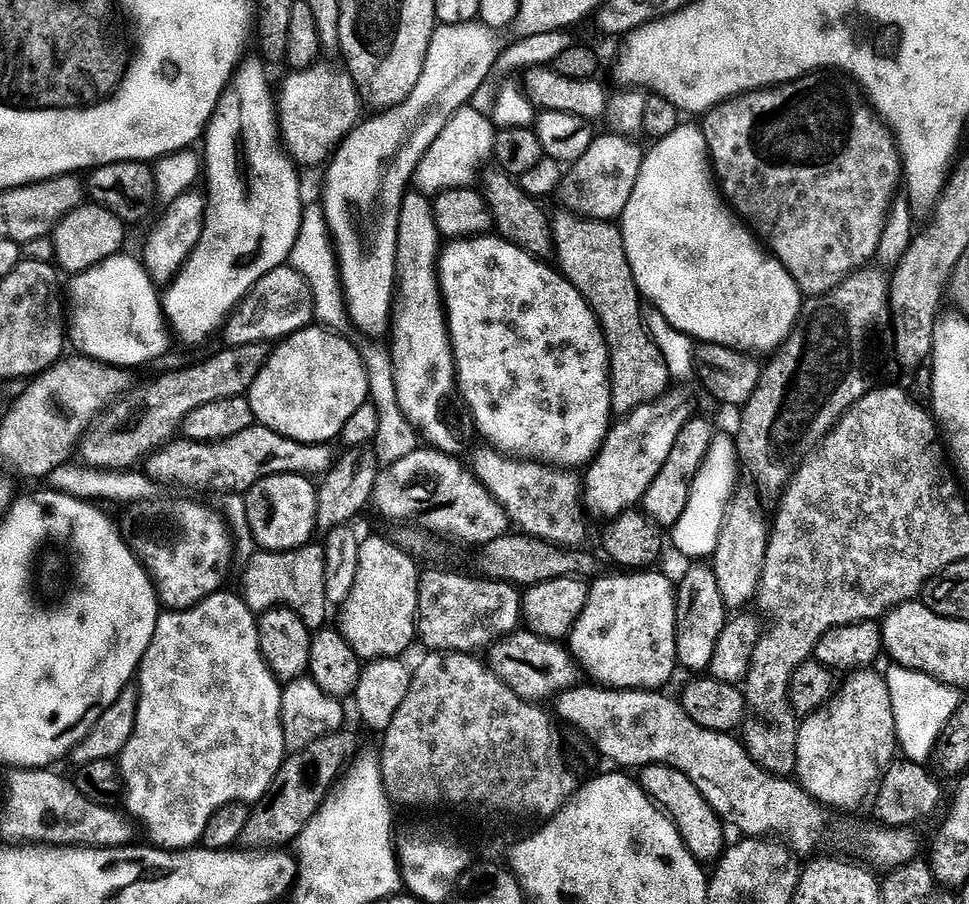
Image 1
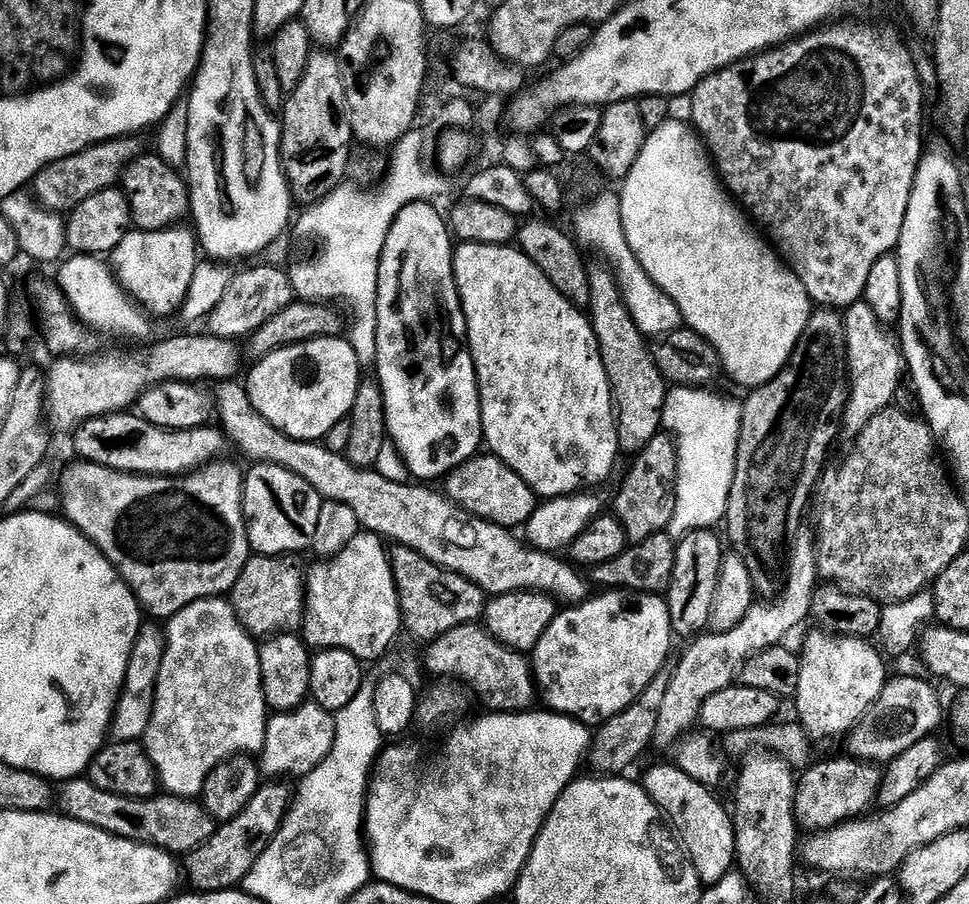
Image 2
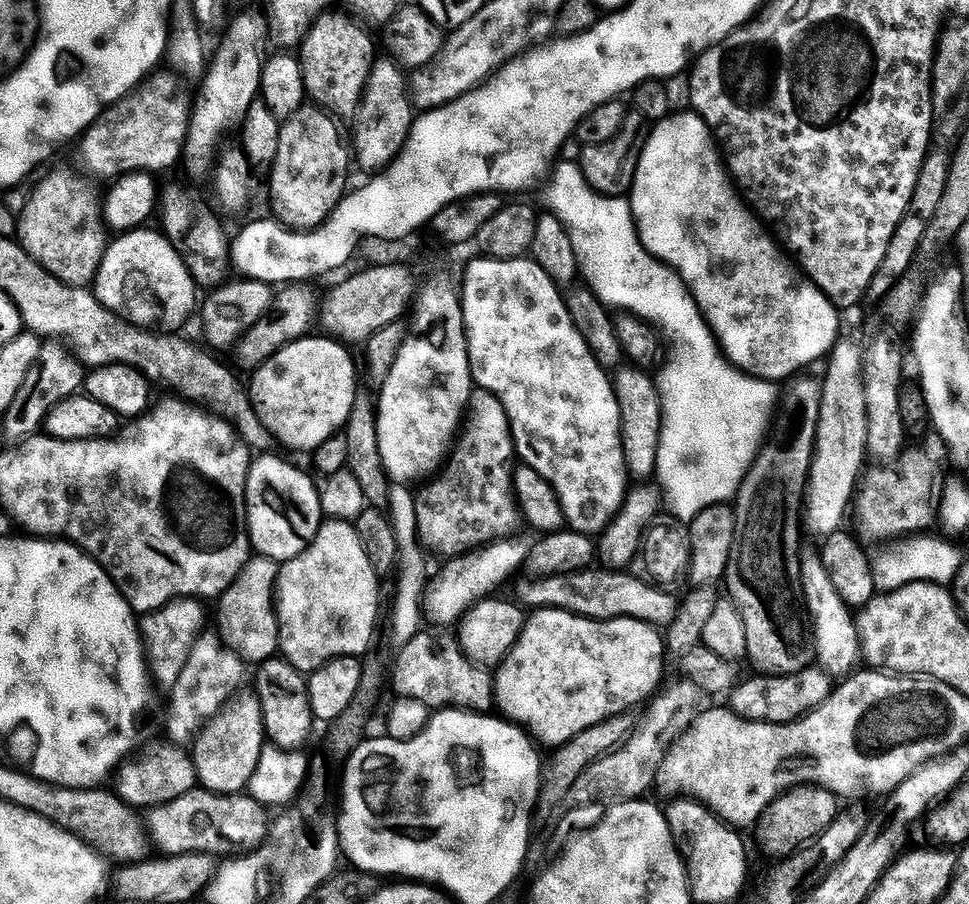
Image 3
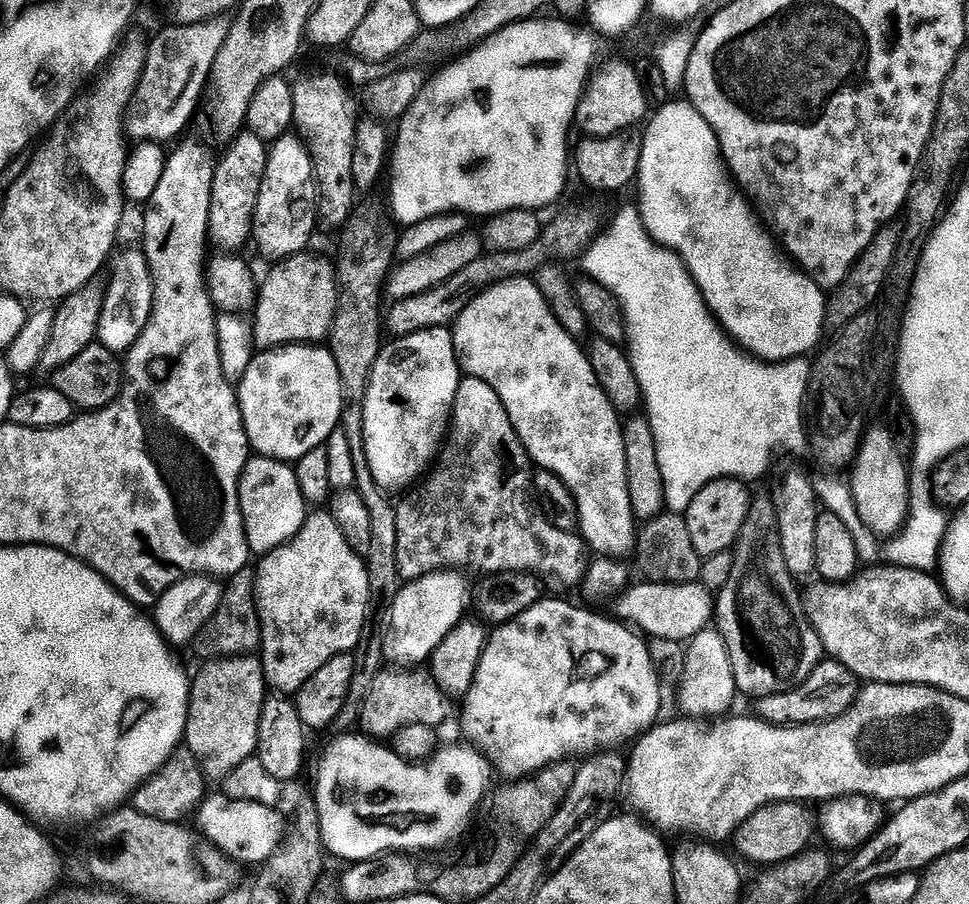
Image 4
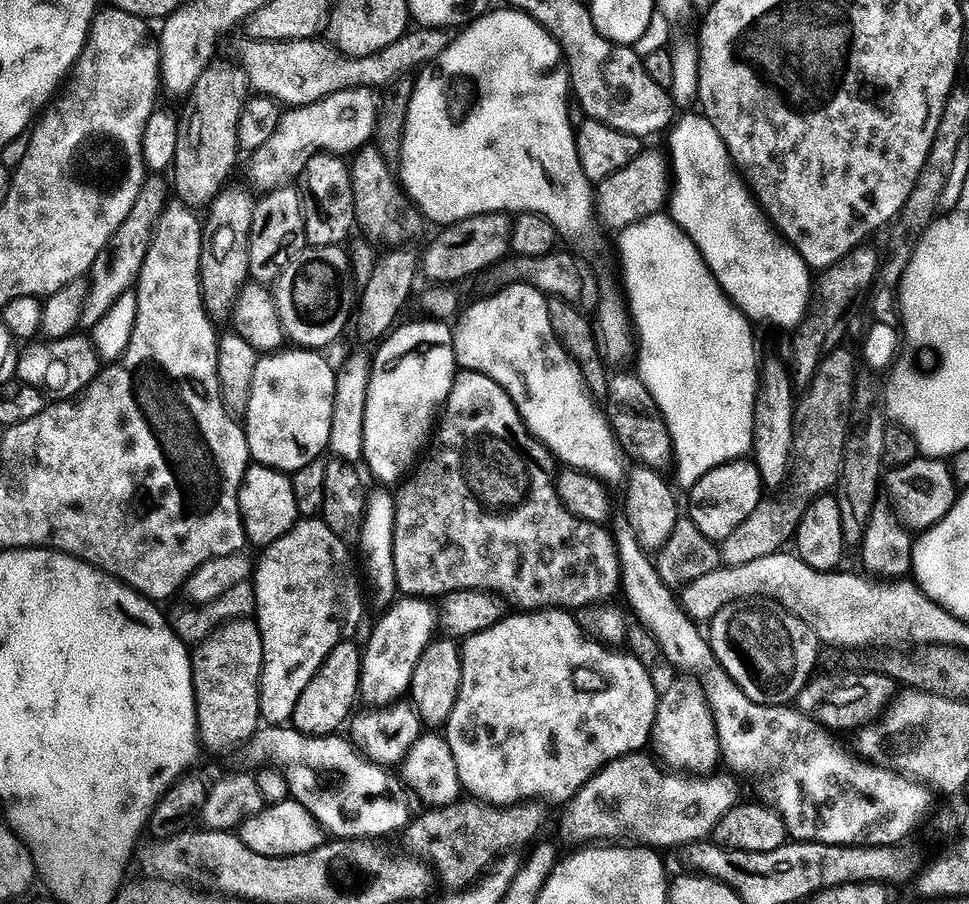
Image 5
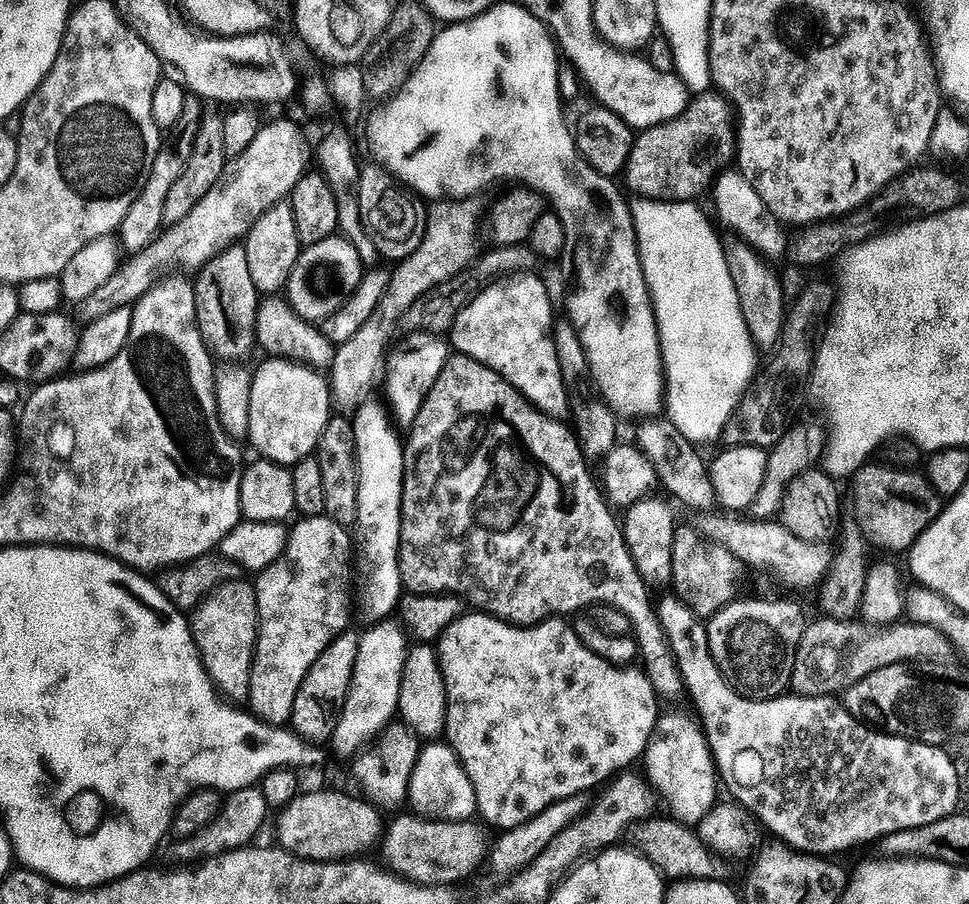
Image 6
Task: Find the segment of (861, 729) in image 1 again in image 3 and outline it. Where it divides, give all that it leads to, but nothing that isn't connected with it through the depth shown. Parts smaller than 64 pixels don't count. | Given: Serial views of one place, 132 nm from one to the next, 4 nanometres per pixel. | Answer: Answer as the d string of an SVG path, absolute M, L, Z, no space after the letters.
M805 555L801 559L800 570L802 573L802 596L808 599L808 612L812 615L810 636L814 641L815 659L825 673L833 672L834 675L840 676L839 678L847 677L857 667L855 664L861 663L862 660L860 629L857 621L843 598L834 590L834 584L830 582L830 574L824 569L823 559Z

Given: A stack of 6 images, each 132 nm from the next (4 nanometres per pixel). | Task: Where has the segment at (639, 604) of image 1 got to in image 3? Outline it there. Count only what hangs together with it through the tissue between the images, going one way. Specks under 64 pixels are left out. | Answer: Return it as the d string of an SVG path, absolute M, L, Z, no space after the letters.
M542 608L527 617L518 642L495 669L495 707L501 708L499 711L512 723L532 733L537 741L559 746L582 734L582 730L598 726L609 716L621 716L635 709L635 704L642 703L644 696L651 697L660 688L664 660L665 637L659 627L631 616L622 616L619 620L588 620L561 608Z

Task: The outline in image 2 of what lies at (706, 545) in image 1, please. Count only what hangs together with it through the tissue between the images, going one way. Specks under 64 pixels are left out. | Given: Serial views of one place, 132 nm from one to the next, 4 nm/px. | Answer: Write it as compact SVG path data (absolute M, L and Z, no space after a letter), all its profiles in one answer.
M673 387L664 403L665 433L671 434L677 448L677 506L666 529L669 536L688 536L703 528L712 530L728 515L728 499L736 473L744 409L741 401L719 396L708 388Z

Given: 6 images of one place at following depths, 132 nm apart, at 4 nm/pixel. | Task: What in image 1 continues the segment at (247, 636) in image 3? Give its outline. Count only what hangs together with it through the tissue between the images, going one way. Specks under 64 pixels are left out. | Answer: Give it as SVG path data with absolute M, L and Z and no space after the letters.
M310 542L301 548L286 552L257 551L244 568L242 599L252 612L263 614L276 607L287 606L306 622L308 629L319 631L325 625L330 611L324 582L324 547Z

